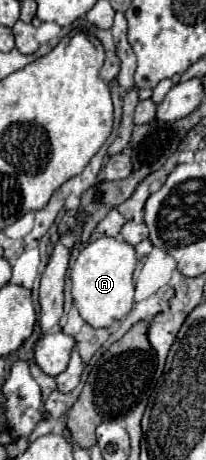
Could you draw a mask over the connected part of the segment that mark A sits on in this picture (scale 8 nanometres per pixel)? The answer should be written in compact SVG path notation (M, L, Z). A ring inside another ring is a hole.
M99 237L81 249L71 269L71 293L79 315L93 327L111 327L133 307L133 271L137 265L135 249L115 237Z

